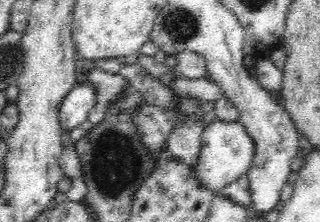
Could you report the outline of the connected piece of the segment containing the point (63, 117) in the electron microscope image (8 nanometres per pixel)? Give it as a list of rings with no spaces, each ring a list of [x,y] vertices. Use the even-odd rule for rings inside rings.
[[[89,80],[75,82],[60,103],[59,119],[67,131],[78,127],[88,119],[89,112],[97,103],[97,86]]]

